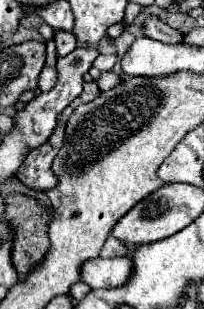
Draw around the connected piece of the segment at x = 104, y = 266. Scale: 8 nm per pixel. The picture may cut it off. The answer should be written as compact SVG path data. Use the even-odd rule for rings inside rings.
M116 257L116 259L88 259L80 267L80 277L86 285L92 289L96 287L116 287L124 281L128 281L128 275L132 273L132 261L130 257Z

